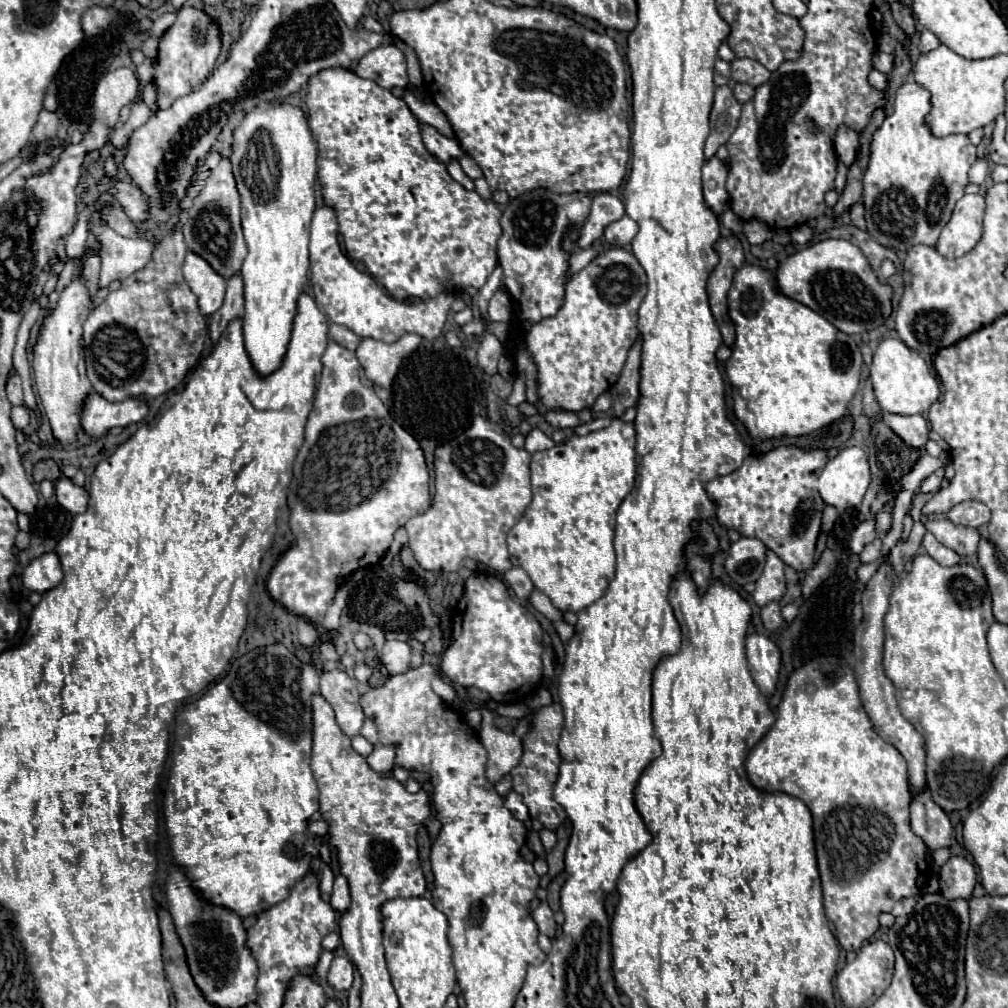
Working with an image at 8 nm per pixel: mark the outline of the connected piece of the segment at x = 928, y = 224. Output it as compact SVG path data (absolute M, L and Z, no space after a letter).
M912 77L896 91L894 113L874 133L870 163L864 173L864 207L868 233L880 245L906 251L918 243L936 245L942 225L950 221L954 203L964 195L976 147L966 135L934 137L926 115L930 91Z

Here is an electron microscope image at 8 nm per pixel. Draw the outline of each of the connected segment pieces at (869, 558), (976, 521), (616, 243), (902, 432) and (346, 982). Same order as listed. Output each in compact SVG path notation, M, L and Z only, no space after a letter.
M874 539L872 543L868 543L868 545L862 549L862 553L860 553L860 561L862 561L862 563L872 563L872 561L876 561L878 555L880 555L880 545L882 545L880 539Z
M964 501L964 503L956 505L956 507L952 507L948 511L948 517L954 523L970 525L970 527L976 529L976 527L990 521L990 509L980 501Z
M624 215L622 219L610 223L604 229L604 241L608 247L628 247L636 233L638 233L638 223L632 221L628 215Z
M886 413L884 415L886 425L898 433L898 437L902 437L902 441L906 441L906 445L910 447L924 447L928 441L928 423L922 415L894 415L894 413Z
M336 955L332 959L330 971L328 971L328 983L336 989L336 991L348 991L352 987L352 963L346 955Z

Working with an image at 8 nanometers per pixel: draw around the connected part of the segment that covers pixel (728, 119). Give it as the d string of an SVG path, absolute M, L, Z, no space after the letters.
M728 85L716 87L714 105L710 111L710 135L706 139L704 157L712 159L720 145L724 145L734 133L740 119L740 103L734 99L732 89Z

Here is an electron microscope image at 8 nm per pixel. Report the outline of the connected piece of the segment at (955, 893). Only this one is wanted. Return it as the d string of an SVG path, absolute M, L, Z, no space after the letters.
M950 857L940 873L940 889L946 899L970 899L976 885L976 869L966 857Z

